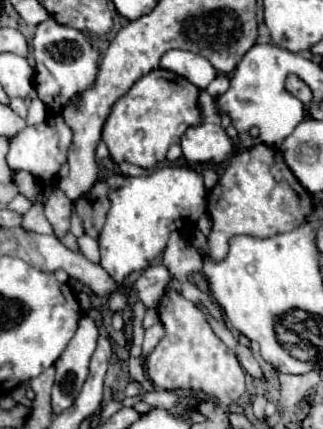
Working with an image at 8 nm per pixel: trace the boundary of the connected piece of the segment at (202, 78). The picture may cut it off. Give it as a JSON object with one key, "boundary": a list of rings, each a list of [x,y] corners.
{"boundary":[[[185,50],[165,52],[163,60],[161,60],[161,68],[187,78],[201,90],[205,90],[205,86],[209,86],[209,82],[217,76],[217,70],[213,70],[213,66],[207,58],[201,58],[199,54],[185,52]]]}

